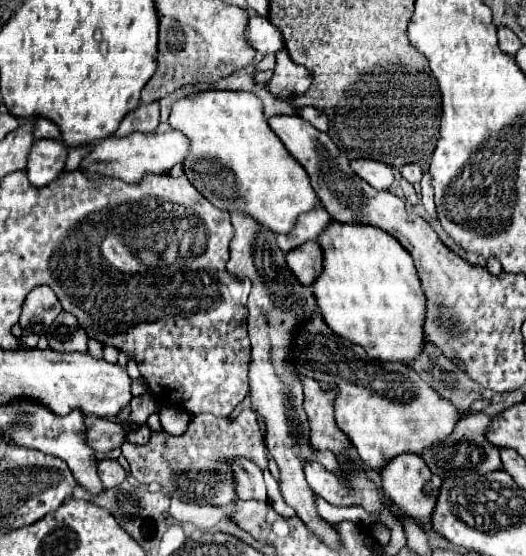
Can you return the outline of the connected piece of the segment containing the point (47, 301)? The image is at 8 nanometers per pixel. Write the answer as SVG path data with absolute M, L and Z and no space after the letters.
M41 285L33 289L27 295L23 303L23 313L19 317L19 325L23 327L21 343L25 347L37 347L37 341L45 335L45 331L61 311L61 303L51 287Z

